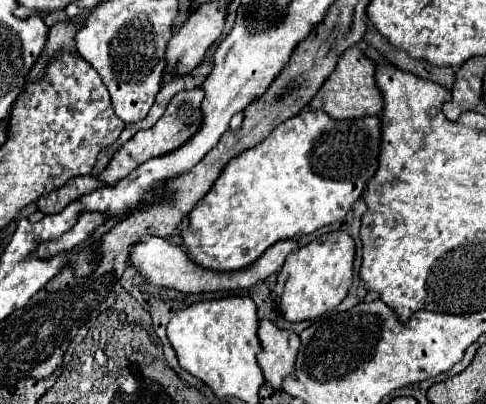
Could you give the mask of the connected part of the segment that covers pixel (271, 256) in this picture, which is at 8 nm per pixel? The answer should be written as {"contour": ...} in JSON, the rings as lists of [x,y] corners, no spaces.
{"contour":[[[145,236],[143,240],[139,240],[137,244],[133,244],[129,248],[129,260],[127,262],[137,270],[137,274],[141,274],[145,278],[147,284],[151,284],[155,288],[167,288],[167,290],[177,290],[177,292],[185,292],[185,294],[187,292],[201,294],[201,292],[217,292],[217,290],[225,292],[225,290],[239,290],[239,288],[255,286],[257,282],[275,274],[283,266],[285,258],[297,246],[299,246],[297,240],[279,240],[259,260],[255,260],[253,264],[249,264],[241,270],[213,272],[213,270],[203,270],[197,264],[193,264],[181,246],[173,246],[165,238],[159,238],[159,236]]]}

